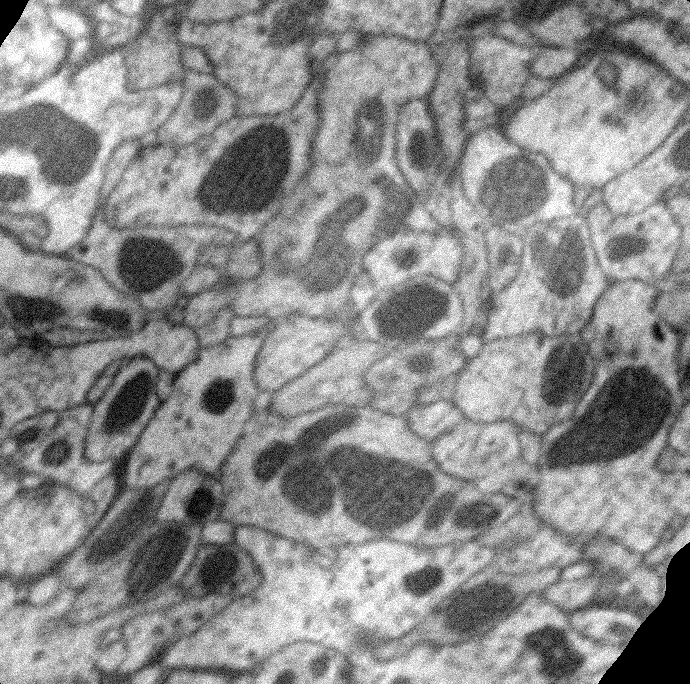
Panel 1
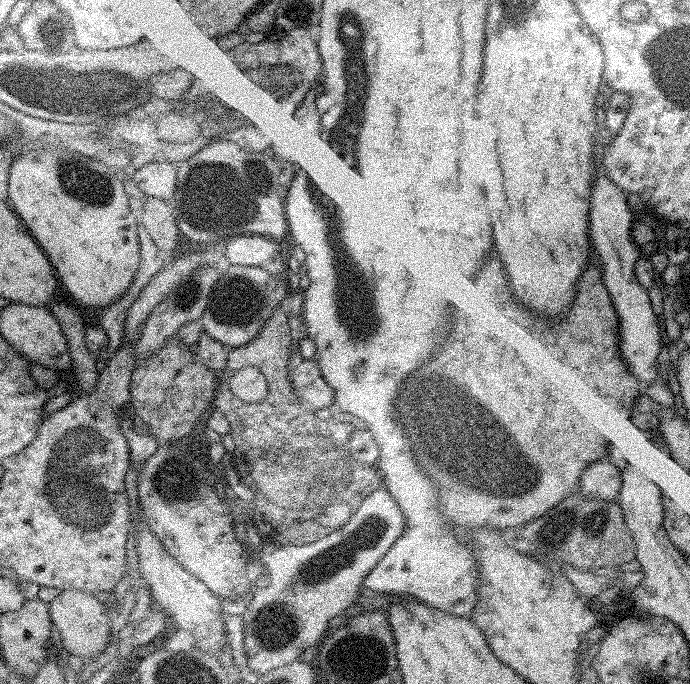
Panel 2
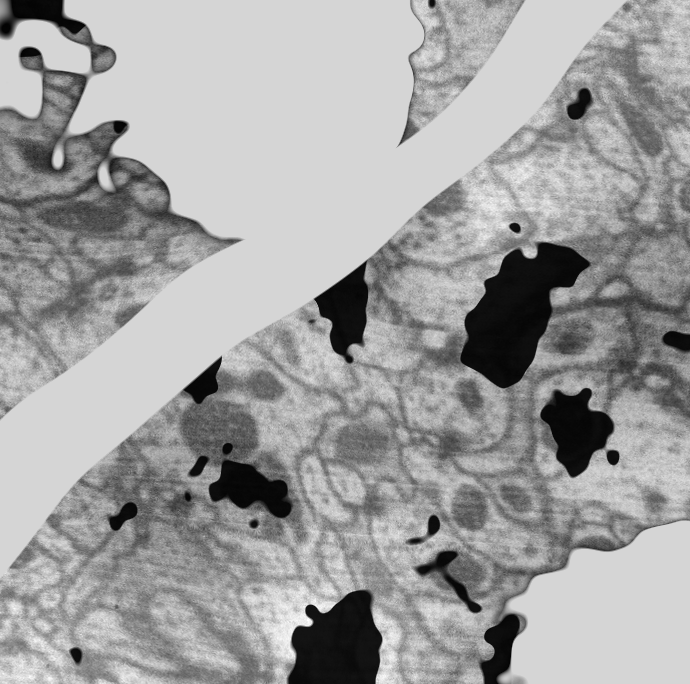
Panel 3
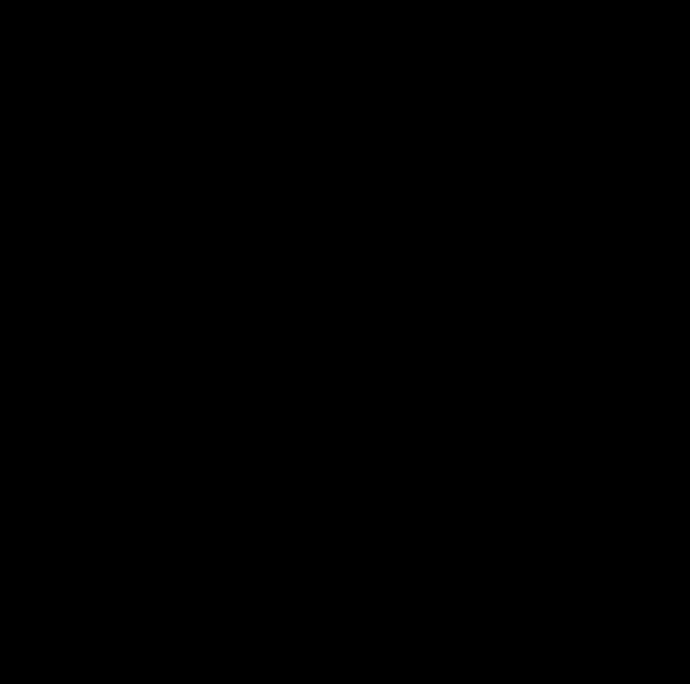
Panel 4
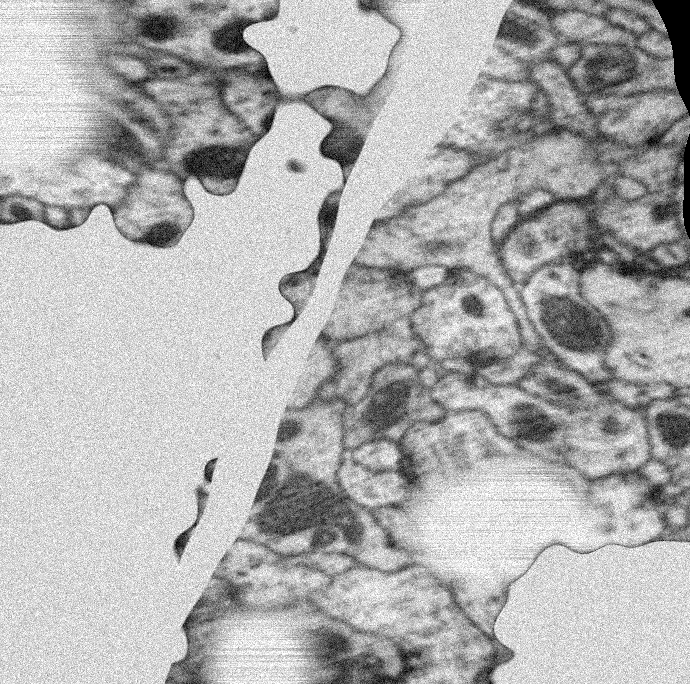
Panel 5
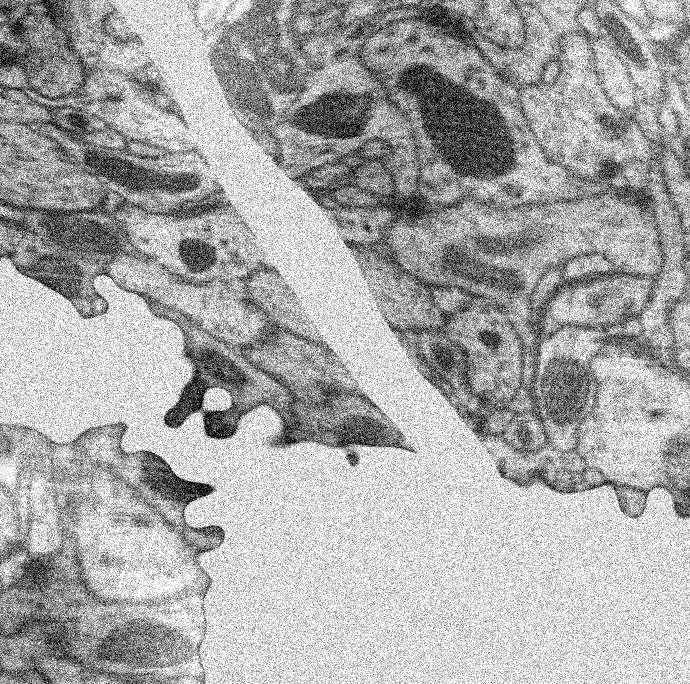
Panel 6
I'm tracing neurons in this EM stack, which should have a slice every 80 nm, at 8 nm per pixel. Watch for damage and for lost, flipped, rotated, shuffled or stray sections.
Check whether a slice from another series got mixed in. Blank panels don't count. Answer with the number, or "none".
2

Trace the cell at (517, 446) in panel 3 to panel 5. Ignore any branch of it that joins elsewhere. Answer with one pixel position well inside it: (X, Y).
(458, 230)

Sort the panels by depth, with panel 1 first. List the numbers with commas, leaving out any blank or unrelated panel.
1, 6, 5, 3

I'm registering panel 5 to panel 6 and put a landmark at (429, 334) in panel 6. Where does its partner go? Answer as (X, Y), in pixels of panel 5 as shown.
(399, 316)

